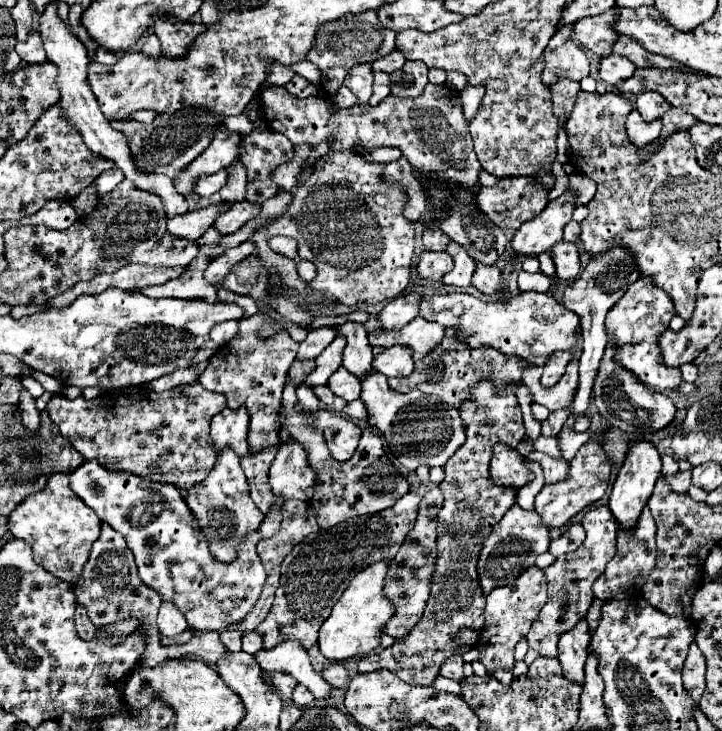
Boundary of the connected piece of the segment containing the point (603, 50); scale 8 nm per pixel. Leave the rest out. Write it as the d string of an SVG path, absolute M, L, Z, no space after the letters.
M613 10L601 16L577 20L573 26L573 34L581 46L599 56L609 56L611 44L613 40L617 40L617 34L613 32L613 28L609 28L609 24L613 24Z

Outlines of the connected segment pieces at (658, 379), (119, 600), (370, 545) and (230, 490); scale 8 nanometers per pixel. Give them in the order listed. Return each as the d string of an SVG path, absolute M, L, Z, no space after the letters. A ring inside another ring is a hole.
M639 278L635 284L627 288L625 296L617 302L617 306L609 310L605 320L607 334L609 338L615 340L615 346L617 346L617 356L615 356L617 362L655 390L673 390L683 382L681 370L667 368L665 364L661 364L661 350L657 350L657 336L663 330L667 330L673 314L675 314L675 308L669 296L661 292L661 288L653 286L651 280Z
M109 524L101 526L101 536L93 542L89 560L85 562L83 574L81 574L79 582L73 586L73 590L77 596L77 604L87 610L87 616L91 618L91 622L97 628L113 624L123 618L131 618L131 616L139 618L139 622L149 632L149 644L147 644L145 656L141 658L141 666L155 666L167 658L181 658L183 654L194 654L205 663L215 664L227 652L227 648L221 642L217 632L202 634L199 638L193 638L191 642L187 642L185 646L175 646L175 650L165 650L161 646L157 626L155 626L157 610L161 606L161 596L157 596L157 592L153 592L153 588L149 588L141 582L141 578L137 576L137 564L135 564L133 552L125 544L125 538L119 532L115 532Z
M409 492L387 510L351 518L335 528L309 534L303 542L299 542L293 552L285 556L275 602L265 620L255 628L255 632L263 638L263 648L273 648L273 644L287 638L295 638L305 648L311 648L317 642L317 632L323 620L349 586L349 580L353 580L353 576L369 564L379 560L389 562L397 554L407 532L413 528L419 500L419 494Z
M225 446L217 454L217 462L215 462L213 470L209 472L209 476L203 482L189 488L187 504L189 504L191 512L197 516L201 530L209 538L209 548L211 548L213 556L217 556L217 560L221 560L221 562L233 560L233 556L237 554L237 548L243 540L243 534L249 530L257 530L257 526L263 520L263 514L259 512L259 508L253 504L253 500L249 496L249 484L243 474L243 468L239 464L239 456L229 446Z

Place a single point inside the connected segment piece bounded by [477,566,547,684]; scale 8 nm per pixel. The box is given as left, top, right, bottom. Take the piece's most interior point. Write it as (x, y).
(510, 610)

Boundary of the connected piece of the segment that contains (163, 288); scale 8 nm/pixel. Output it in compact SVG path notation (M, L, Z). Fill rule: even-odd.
M199 252L197 258L187 266L185 274L179 274L179 278L173 278L165 284L159 284L159 286L141 288L139 292L145 292L147 296L153 296L153 298L175 296L175 298L205 298L209 302L215 302L217 300L217 288L209 286L203 280L205 266L207 266L207 254Z

